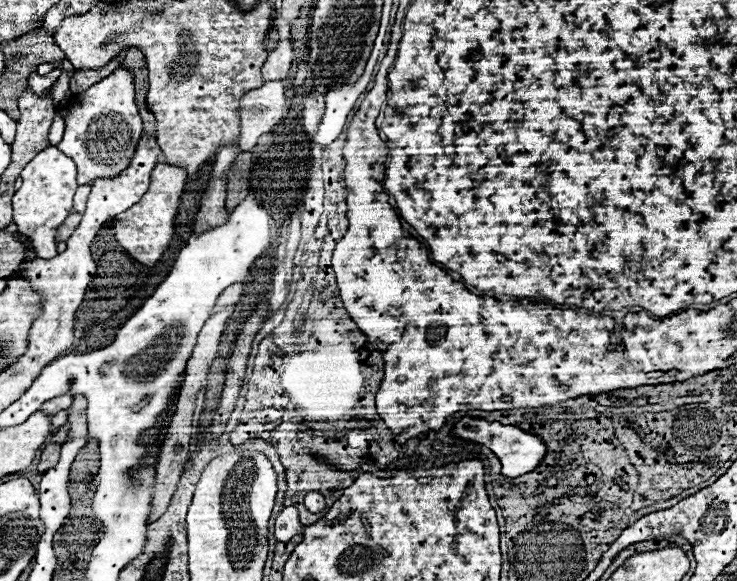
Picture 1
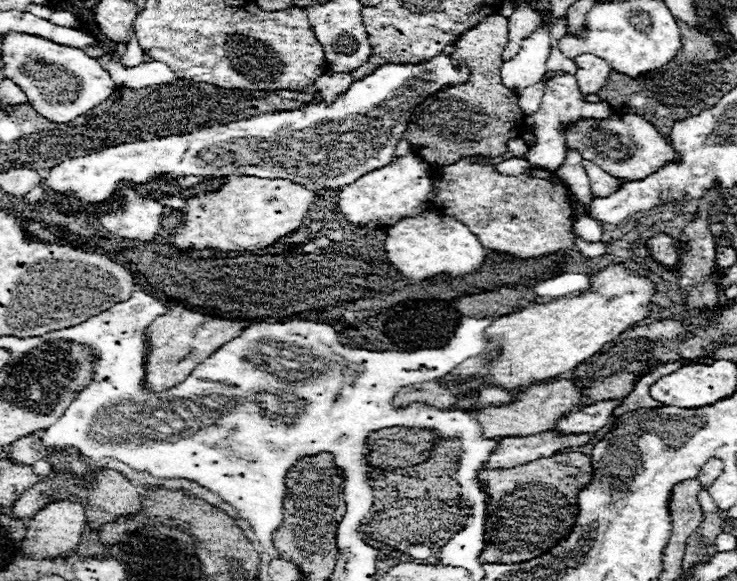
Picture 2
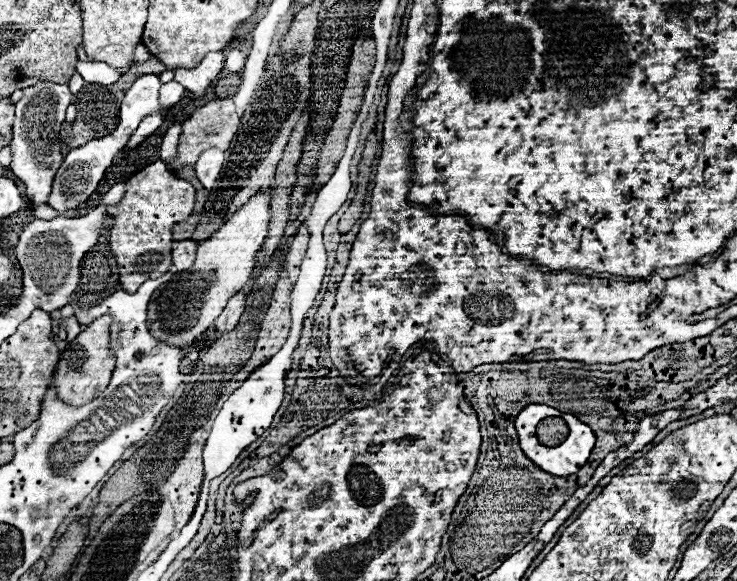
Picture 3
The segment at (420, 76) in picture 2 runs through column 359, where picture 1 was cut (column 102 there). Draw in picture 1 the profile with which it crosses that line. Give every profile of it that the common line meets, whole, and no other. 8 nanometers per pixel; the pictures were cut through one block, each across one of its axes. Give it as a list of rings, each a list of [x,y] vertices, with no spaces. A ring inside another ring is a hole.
[[[116,68],[102,82],[96,82],[72,98],[64,138],[58,144],[78,166],[78,184],[90,184],[96,178],[114,178],[122,174],[138,148],[142,120],[134,102],[134,76],[126,68]]]

